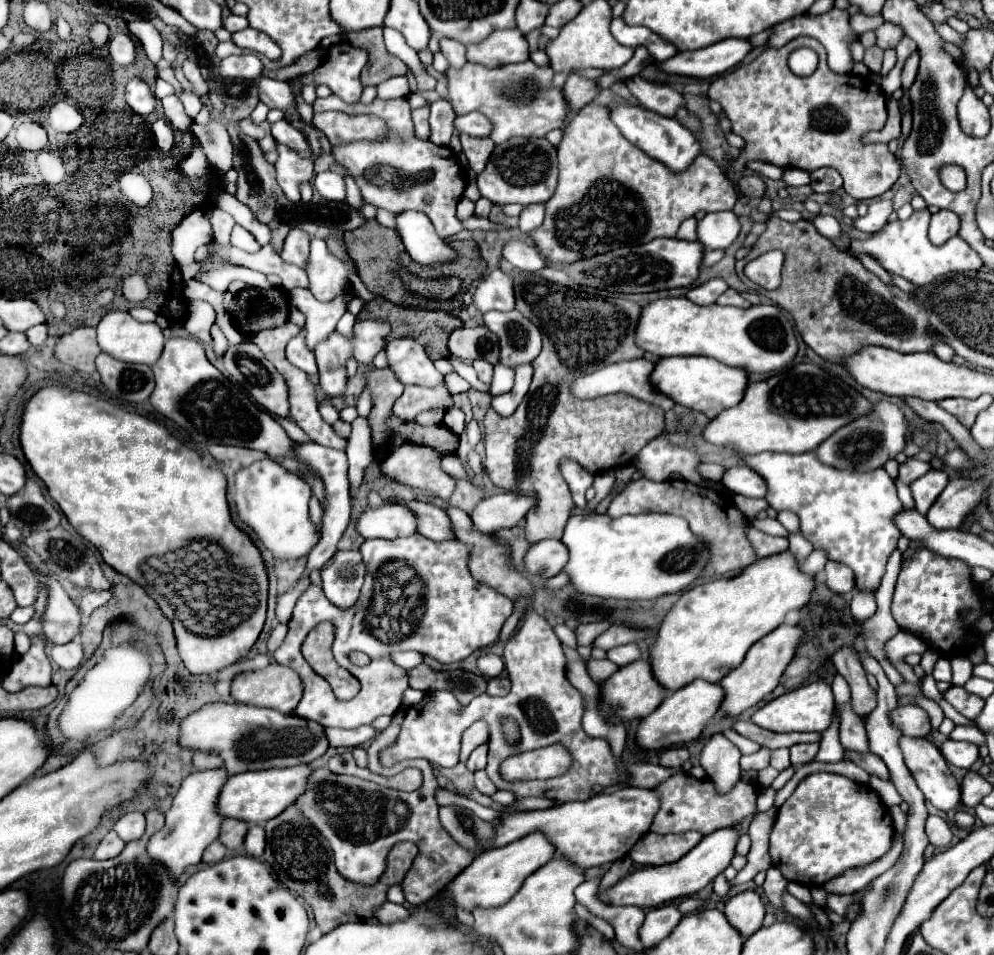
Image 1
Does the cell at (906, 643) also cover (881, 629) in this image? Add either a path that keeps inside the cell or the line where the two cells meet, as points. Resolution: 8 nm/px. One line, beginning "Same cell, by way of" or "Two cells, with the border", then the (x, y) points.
Two cells, with the border (900, 631), (895, 637), (885, 642), (883, 652), (889, 659), (889, 662), (899, 671), (904, 681)

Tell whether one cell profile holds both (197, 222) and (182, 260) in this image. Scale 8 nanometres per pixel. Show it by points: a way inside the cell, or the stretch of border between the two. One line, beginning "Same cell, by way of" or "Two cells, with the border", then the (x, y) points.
Same cell, by way of (185, 241)

